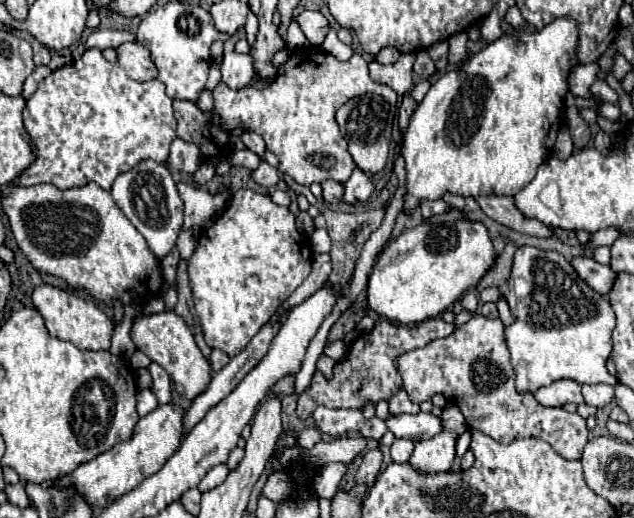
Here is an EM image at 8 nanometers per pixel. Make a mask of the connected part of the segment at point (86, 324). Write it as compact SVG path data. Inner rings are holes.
M52 285L36 287L36 291L32 295L32 301L34 301L34 307L40 311L40 315L44 317L44 323L46 323L52 337L56 337L60 341L70 341L78 349L88 349L88 351L110 349L114 323L106 317L104 311L100 311L96 307L94 301L76 297L76 295L68 293L68 291L52 287Z

